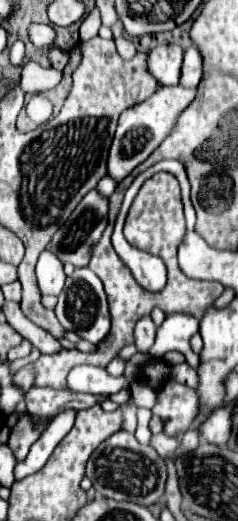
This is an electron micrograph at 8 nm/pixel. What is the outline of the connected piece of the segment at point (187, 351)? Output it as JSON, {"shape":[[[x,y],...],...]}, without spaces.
{"shape":[[[187,313],[167,315],[163,325],[157,329],[155,345],[149,349],[151,357],[161,359],[167,351],[181,351],[186,362],[195,370],[199,367],[199,356],[190,347],[190,339],[199,331],[199,321]]]}

